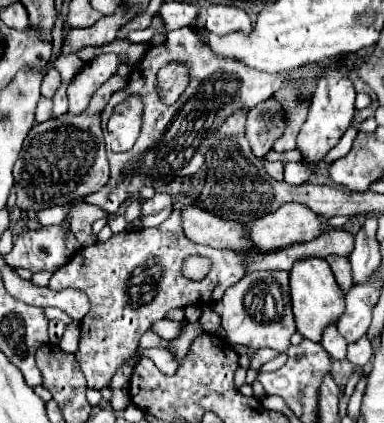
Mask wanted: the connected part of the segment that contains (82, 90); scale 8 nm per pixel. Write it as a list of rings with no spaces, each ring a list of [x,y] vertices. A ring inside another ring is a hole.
[[[101,54],[101,56],[93,58],[89,64],[85,64],[75,74],[75,78],[71,80],[71,84],[67,88],[69,112],[71,114],[85,112],[93,92],[103,82],[107,82],[117,72],[117,68],[121,64],[129,64],[129,58],[127,56],[119,56],[119,54]]]

